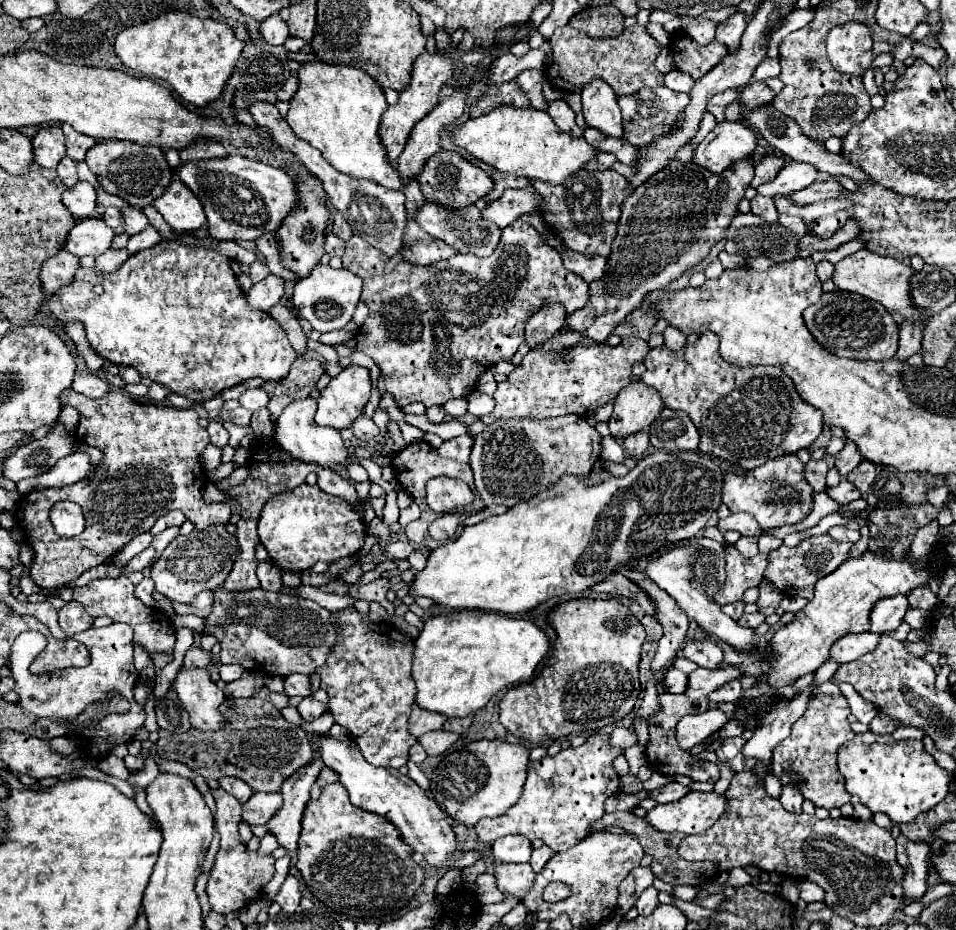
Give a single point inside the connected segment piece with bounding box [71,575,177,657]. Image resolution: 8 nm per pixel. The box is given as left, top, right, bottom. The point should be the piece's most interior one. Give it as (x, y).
(113, 597)

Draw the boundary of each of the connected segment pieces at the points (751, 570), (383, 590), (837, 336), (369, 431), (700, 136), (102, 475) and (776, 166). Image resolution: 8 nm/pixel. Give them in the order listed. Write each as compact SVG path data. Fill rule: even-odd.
M725 545L727 553L727 583L725 587L715 595L715 601L719 605L739 601L749 587L757 587L763 579L763 571L769 565L769 557L765 553L755 555L753 559L745 559L739 555L739 551L733 545Z
M375 579L371 583L365 583L365 585L355 585L349 589L349 595L355 597L355 599L363 599L363 601L377 601L385 607L385 611L389 613L389 617L394 614L395 606L391 605L391 602L387 601L387 592L389 591L389 579Z
M841 289L823 293L819 303L811 305L803 313L803 319L815 341L837 357L885 361L893 359L893 355L897 353L899 327L893 315L885 307L881 307L881 303L873 303L861 295L853 295Z
M361 415L359 419L355 419L353 421L353 433L355 433L355 437L359 439L359 441L373 441L381 431L379 431L379 427L371 421L371 419L367 419L365 415Z
M707 111L705 115L703 115L703 121L701 121L701 125L699 125L699 131L697 131L697 135L693 137L693 143L691 143L691 147L697 147L697 143L701 143L703 139L705 139L705 135L713 129L717 125L717 121L715 121L715 117Z
M71 387L59 399L63 405L79 411L77 439L101 449L103 459L89 471L85 481L81 479L63 489L37 489L19 499L15 517L35 553L29 571L39 587L65 587L83 571L105 563L133 537L149 531L161 515L173 509L183 511L199 531L213 523L229 521L231 507L227 503L207 505L201 497L207 477L199 457L209 445L209 435L197 423L199 415L195 409L137 403L125 391L109 391L101 399L89 399ZM61 499L73 501L83 509L87 525L77 537L67 539L53 531L49 509Z
M765 155L759 163L755 163L755 177L751 181L751 187L759 187L761 183L767 183L767 181L773 181L775 175L779 173L779 169L783 167L783 159L781 157L775 157L775 155Z

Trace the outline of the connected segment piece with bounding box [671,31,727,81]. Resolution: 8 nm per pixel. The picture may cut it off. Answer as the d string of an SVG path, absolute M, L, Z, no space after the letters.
M677 31L677 35L673 35L671 53L673 53L675 67L679 71L689 73L697 81L719 63L719 59L727 53L727 47L717 43L717 39L707 47L701 47L699 43L693 43L689 35L685 35L683 31Z

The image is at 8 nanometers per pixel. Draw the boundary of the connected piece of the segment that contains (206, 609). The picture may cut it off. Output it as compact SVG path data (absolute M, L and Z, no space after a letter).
M203 591L201 595L195 597L193 603L173 603L173 609L177 611L177 615L197 615L197 617L207 617L213 609L215 603L215 591Z

